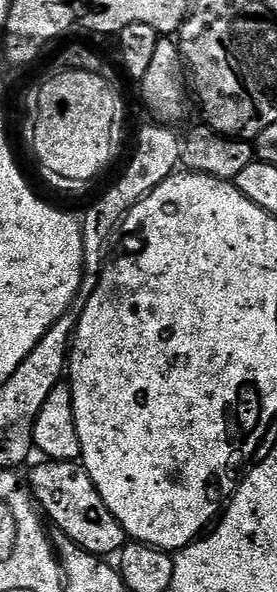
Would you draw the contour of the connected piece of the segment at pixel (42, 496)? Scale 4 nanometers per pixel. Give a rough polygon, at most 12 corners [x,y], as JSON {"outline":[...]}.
{"outline":[[42,460],[35,503],[89,554],[127,545],[78,462]]}

